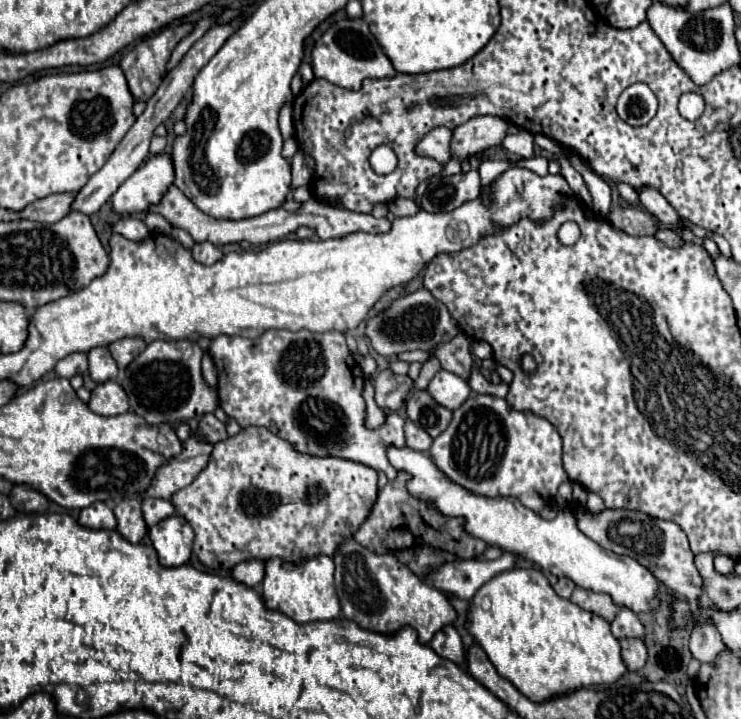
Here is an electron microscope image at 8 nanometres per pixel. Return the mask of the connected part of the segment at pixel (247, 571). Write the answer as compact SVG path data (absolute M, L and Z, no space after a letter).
M244 561L244 563L238 563L230 571L230 575L238 583L254 587L254 585L260 583L260 579L264 579L264 563L262 561Z

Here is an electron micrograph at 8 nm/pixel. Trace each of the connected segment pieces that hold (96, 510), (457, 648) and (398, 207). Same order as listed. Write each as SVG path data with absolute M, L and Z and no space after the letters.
M96 501L90 507L82 509L78 523L84 527L92 527L92 529L116 529L116 517L112 509L104 505L102 501Z
M444 625L430 641L430 647L444 659L454 661L456 665L464 665L464 647L454 625Z
M394 199L392 203L388 203L388 211L392 211L396 217L406 217L414 215L418 211L418 205L414 199Z

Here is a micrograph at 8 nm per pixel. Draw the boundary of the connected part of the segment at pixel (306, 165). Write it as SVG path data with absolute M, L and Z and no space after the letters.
M298 151L290 161L290 171L292 171L292 189L298 189L298 187L310 183L314 163L308 159L308 155Z

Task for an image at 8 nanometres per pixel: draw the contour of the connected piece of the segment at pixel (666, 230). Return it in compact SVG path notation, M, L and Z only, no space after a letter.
M660 227L660 229L654 233L654 237L656 237L656 239L660 239L662 243L666 243L668 247L678 247L680 243L684 243L684 241L680 239L678 231L676 231L676 229L672 229L672 227Z

